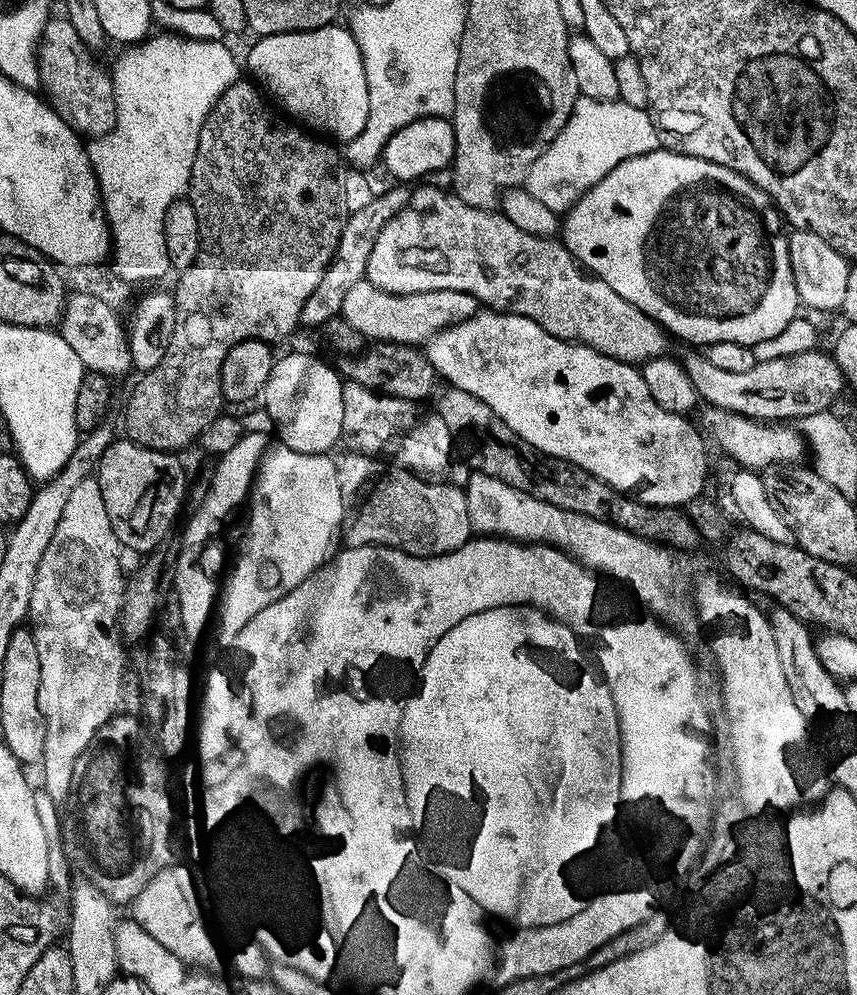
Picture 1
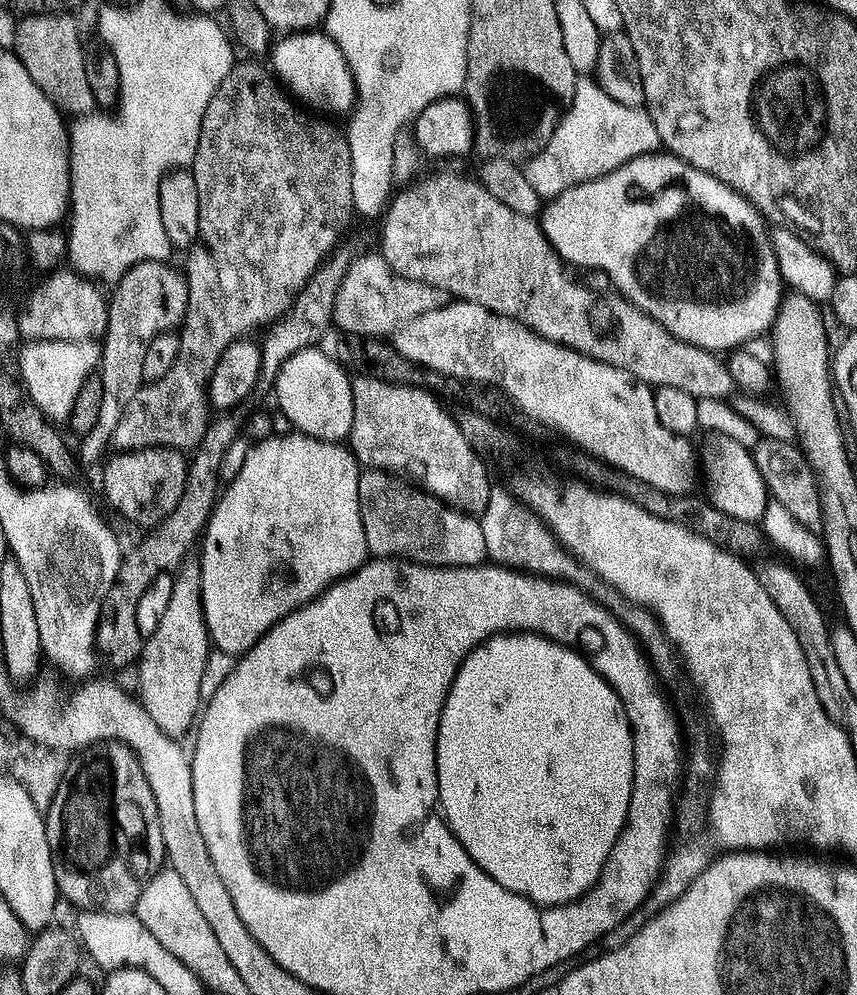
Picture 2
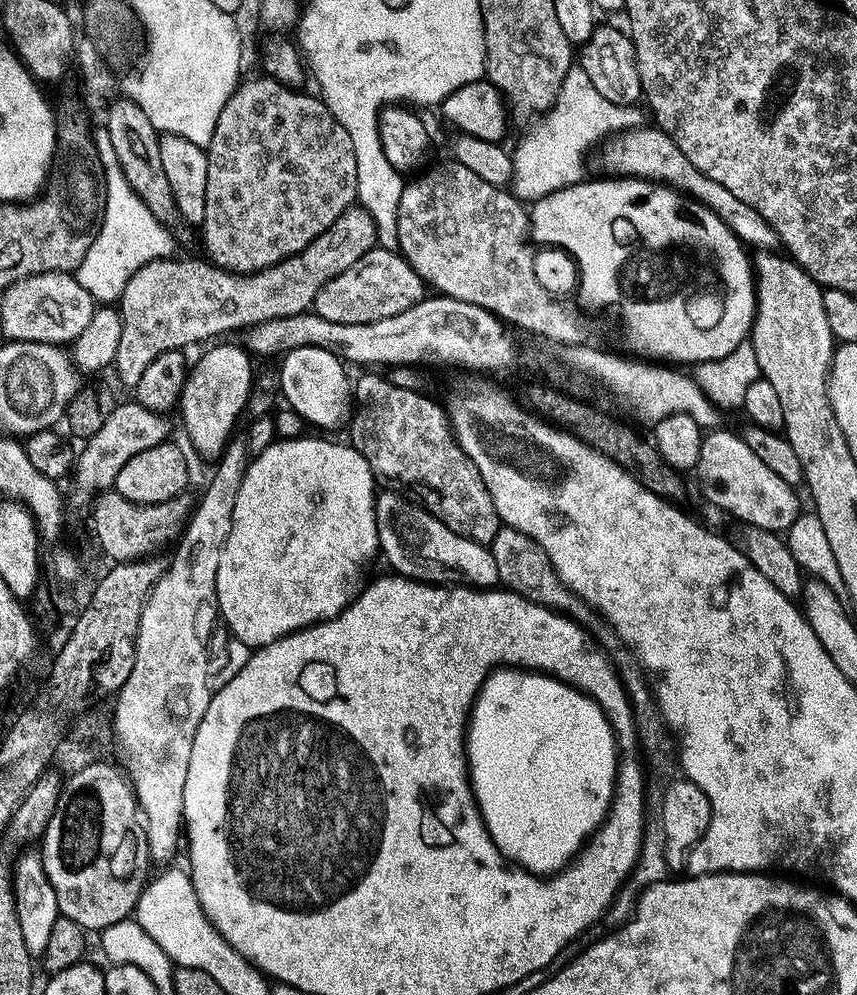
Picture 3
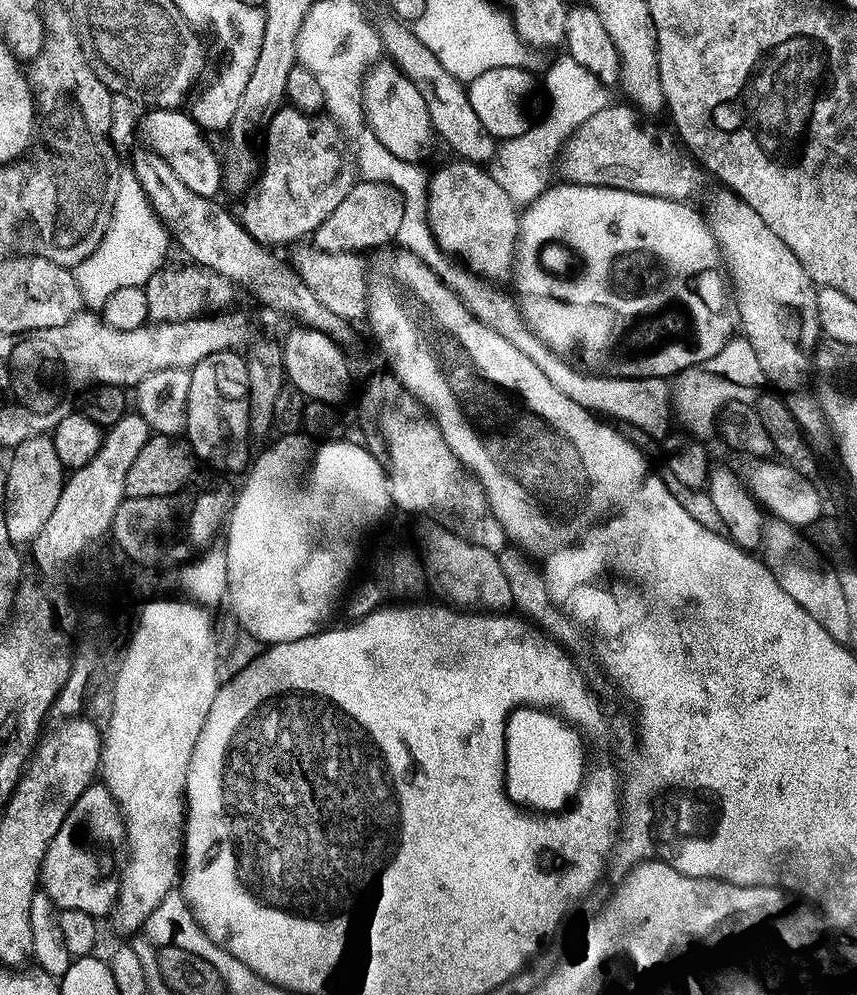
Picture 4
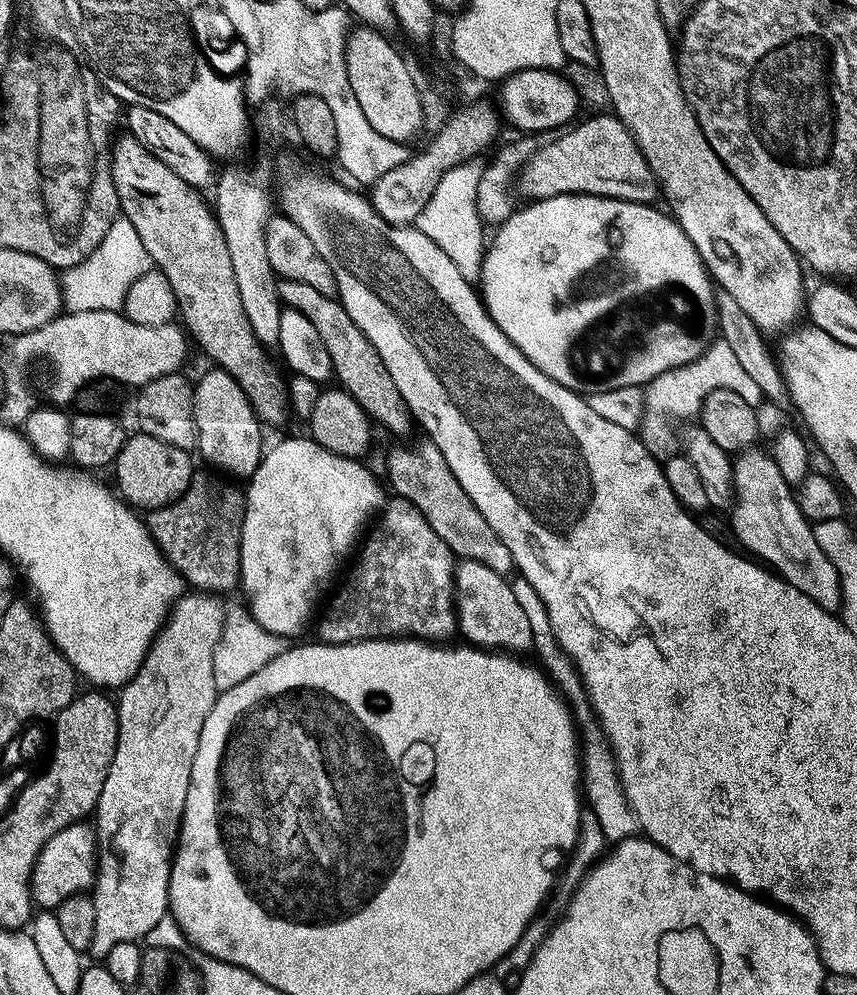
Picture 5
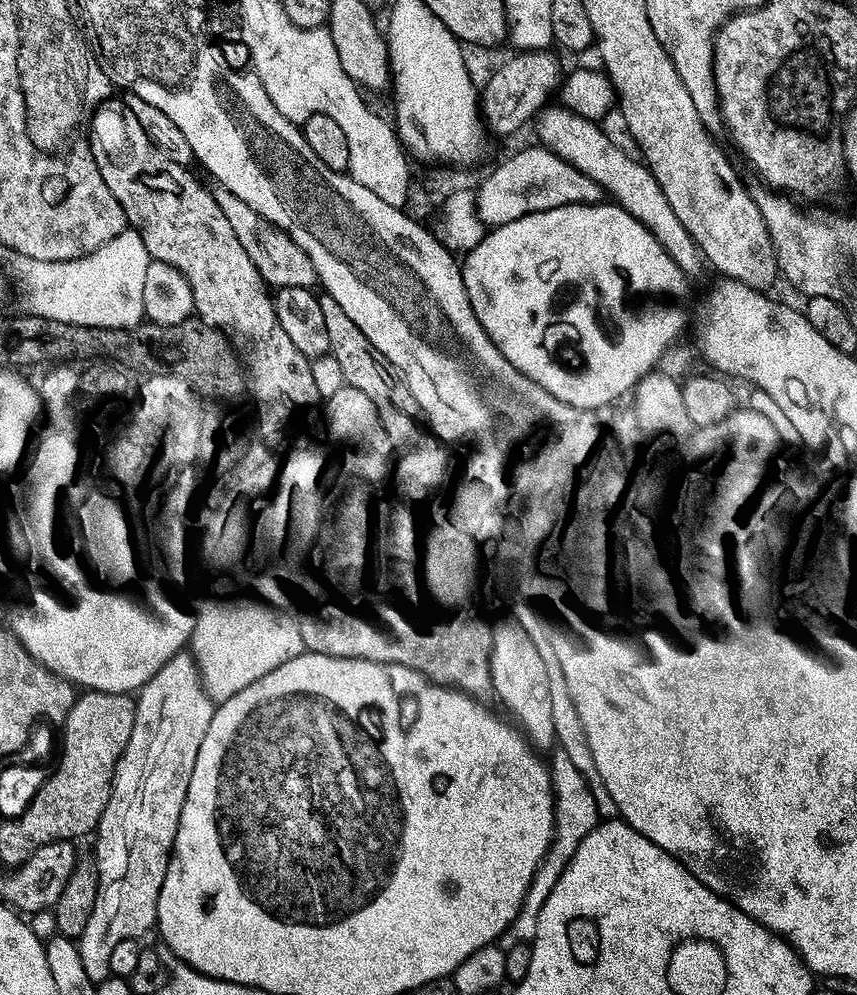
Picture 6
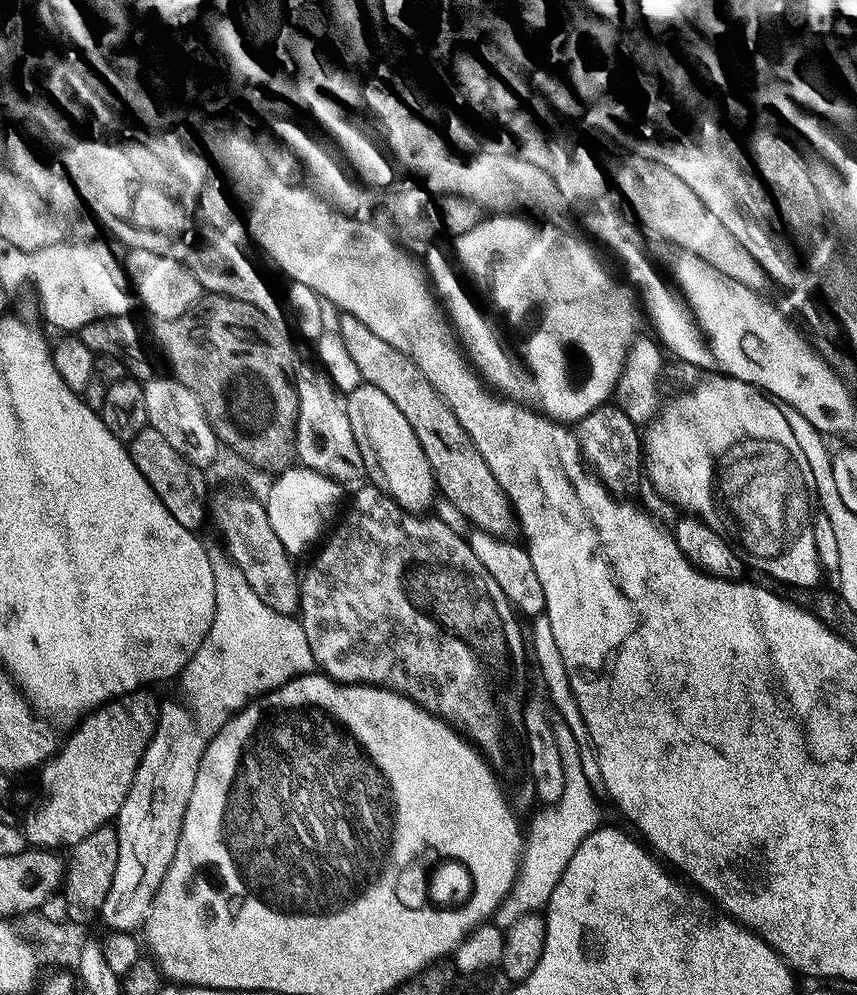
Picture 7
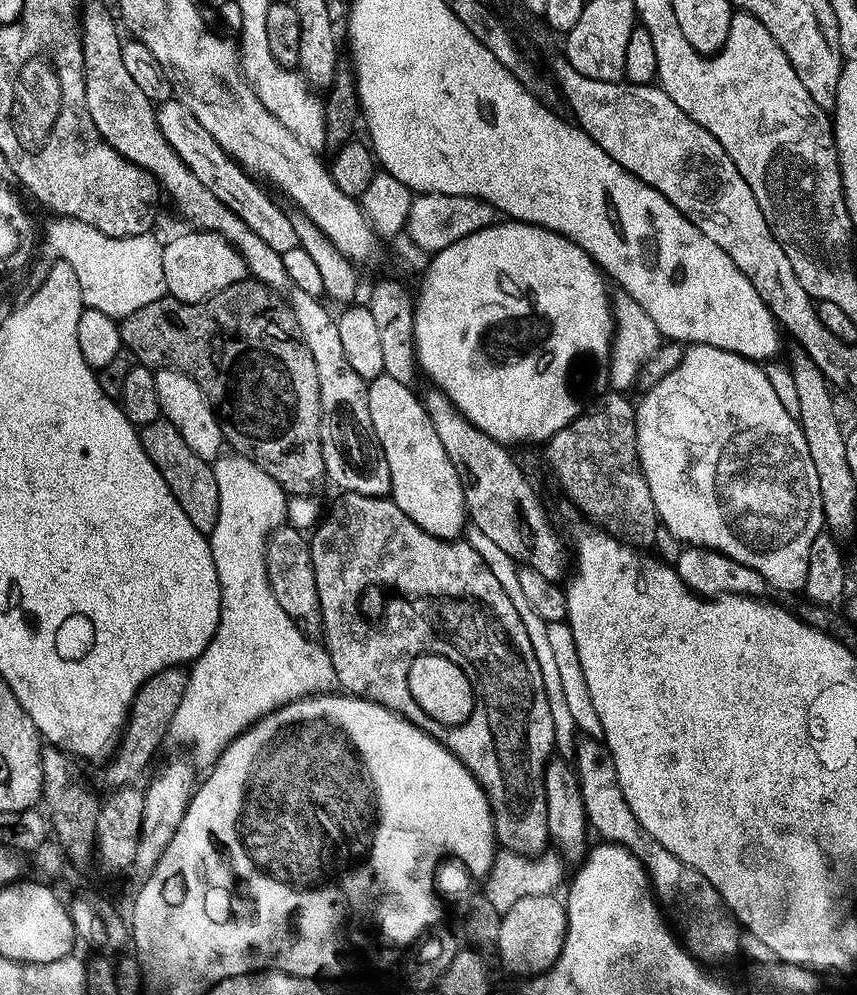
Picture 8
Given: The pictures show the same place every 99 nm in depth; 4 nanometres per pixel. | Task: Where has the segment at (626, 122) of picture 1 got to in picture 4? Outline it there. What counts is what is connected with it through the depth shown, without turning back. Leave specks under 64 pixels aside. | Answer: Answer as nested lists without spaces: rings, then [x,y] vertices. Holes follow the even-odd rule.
[[[560,54],[550,66],[546,74],[544,86],[550,96],[550,106],[546,118],[538,123],[533,123],[519,140],[510,137],[506,140],[508,152],[497,151],[496,159],[491,161],[490,171],[492,177],[506,192],[517,206],[532,204],[553,183],[554,169],[558,164],[558,157],[568,143],[569,138],[584,125],[590,117],[598,114],[602,109],[609,107],[610,99],[606,93],[606,86],[588,70],[584,70],[574,58],[567,54]]]

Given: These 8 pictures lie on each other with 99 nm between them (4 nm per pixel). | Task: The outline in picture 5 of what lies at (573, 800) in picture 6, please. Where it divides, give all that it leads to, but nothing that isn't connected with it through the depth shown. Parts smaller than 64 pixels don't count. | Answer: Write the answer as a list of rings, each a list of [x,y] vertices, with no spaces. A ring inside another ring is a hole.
[[[589,810],[583,811],[580,816],[576,847],[573,848],[572,853],[561,867],[560,875],[557,877],[557,884],[552,889],[551,895],[546,899],[544,907],[541,908],[540,912],[538,912],[535,918],[528,924],[526,930],[522,934],[522,938],[518,938],[518,942],[514,942],[514,946],[511,950],[496,963],[494,969],[495,975],[503,978],[508,974],[524,971],[533,957],[533,954],[537,952],[537,948],[541,946],[549,932],[551,932],[558,918],[562,916],[580,881],[588,874],[589,869],[595,864],[596,860],[603,855],[606,843],[607,840],[603,836],[602,828],[600,828],[600,824],[598,824],[595,814]]]

